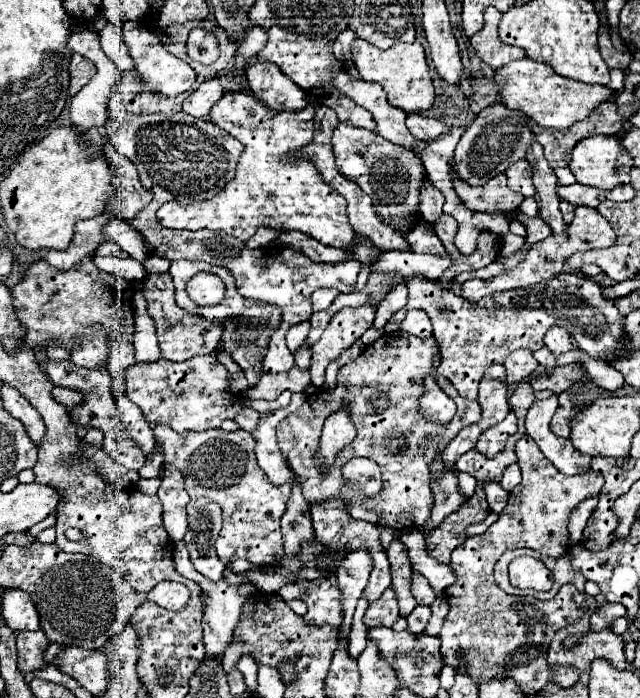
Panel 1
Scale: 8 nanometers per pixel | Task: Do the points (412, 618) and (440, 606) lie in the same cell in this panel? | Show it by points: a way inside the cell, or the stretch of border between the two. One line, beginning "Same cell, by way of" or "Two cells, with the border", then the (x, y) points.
Two cells, with the border (425, 632), (429, 619), (432, 615), (432, 609), (430, 606)

